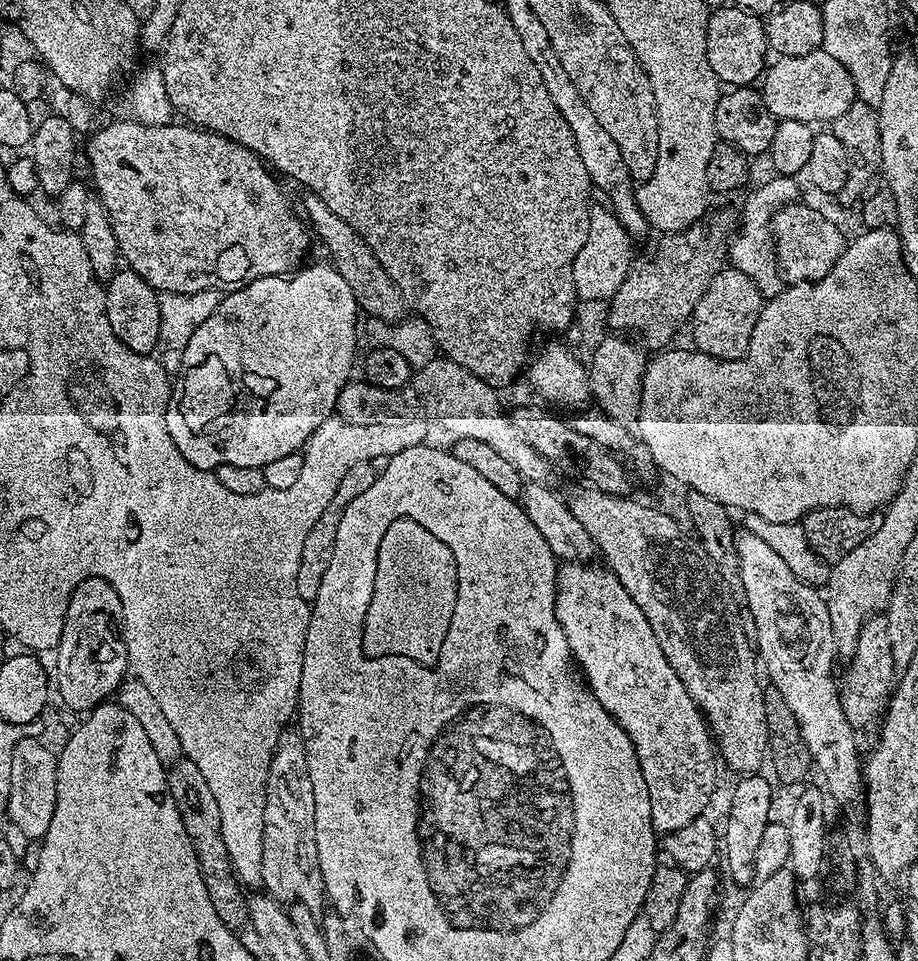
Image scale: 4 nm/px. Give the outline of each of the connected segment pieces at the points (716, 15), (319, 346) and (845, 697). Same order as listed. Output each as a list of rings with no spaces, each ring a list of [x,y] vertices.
[[[731,4],[715,8],[709,13],[706,54],[710,61],[710,68],[721,83],[731,87],[753,85],[765,71],[766,59],[764,60],[764,56],[766,52],[768,53],[768,45],[765,25],[755,13]]]
[[[305,263],[291,274],[263,276],[248,281],[247,284],[229,291],[232,293],[225,295],[214,312],[194,330],[182,354],[180,371],[174,376],[164,430],[174,442],[174,446],[178,446],[182,458],[186,458],[186,462],[190,462],[195,468],[215,470],[218,466],[254,466],[263,469],[277,458],[300,452],[307,445],[314,430],[318,430],[318,426],[322,426],[322,422],[336,412],[336,400],[340,397],[340,390],[353,375],[352,359],[356,356],[358,309],[354,294],[350,294],[350,286],[346,286],[346,278],[342,278],[342,274],[338,274],[338,270],[332,267],[331,263],[323,263]]]
[[[882,614],[874,615],[864,623],[858,634],[854,654],[847,664],[848,669],[844,672],[844,680],[842,676],[838,684],[842,714],[846,714],[846,722],[850,722],[852,728],[862,730],[862,727],[870,723],[872,719],[875,721],[881,715],[894,686],[894,660],[890,658],[886,618]]]

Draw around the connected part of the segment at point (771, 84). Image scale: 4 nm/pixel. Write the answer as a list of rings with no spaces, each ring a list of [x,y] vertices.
[[[817,50],[797,56],[777,55],[774,60],[776,61],[773,64],[771,61],[763,73],[762,95],[766,102],[766,110],[770,110],[770,114],[776,117],[777,121],[797,120],[813,126],[820,126],[819,124],[823,120],[825,122],[834,121],[838,118],[838,114],[842,114],[852,104],[857,103],[854,82],[850,78],[850,74],[846,74],[846,66],[842,66],[842,62],[838,62],[837,59],[830,58],[830,54]]]

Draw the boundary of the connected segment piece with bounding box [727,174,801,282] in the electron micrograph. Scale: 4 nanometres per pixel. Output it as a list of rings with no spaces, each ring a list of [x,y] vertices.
[[[779,174],[769,175],[769,180],[764,180],[744,200],[744,208],[739,209],[740,222],[731,240],[728,242],[727,263],[731,267],[742,270],[752,280],[763,281],[763,276],[774,272],[774,257],[776,255],[776,244],[772,241],[772,213],[777,208],[799,201],[801,199],[801,185],[797,177],[781,176]]]

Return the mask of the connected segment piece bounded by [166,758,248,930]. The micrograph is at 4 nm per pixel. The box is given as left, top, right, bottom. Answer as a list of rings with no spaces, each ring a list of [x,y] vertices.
[[[186,758],[173,760],[167,765],[166,771],[168,789],[174,798],[174,806],[178,806],[178,814],[182,814],[182,826],[186,826],[186,834],[190,834],[190,842],[202,870],[202,882],[206,882],[206,890],[210,890],[214,911],[226,927],[240,930],[240,927],[248,924],[248,896],[232,868],[230,854],[226,854],[226,846],[222,842],[222,814],[218,814],[215,806],[210,806],[206,777],[198,766],[194,766],[194,762]]]

